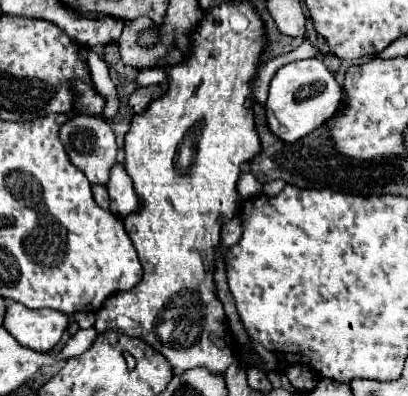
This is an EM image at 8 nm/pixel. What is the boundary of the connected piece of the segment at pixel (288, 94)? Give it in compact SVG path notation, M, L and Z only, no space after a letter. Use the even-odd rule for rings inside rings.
M310 58L310 60L290 62L282 66L270 82L270 92L266 102L268 126L284 142L296 142L312 134L316 128L324 126L338 112L342 96L344 94L340 84L336 82L334 74L326 68L322 60Z

